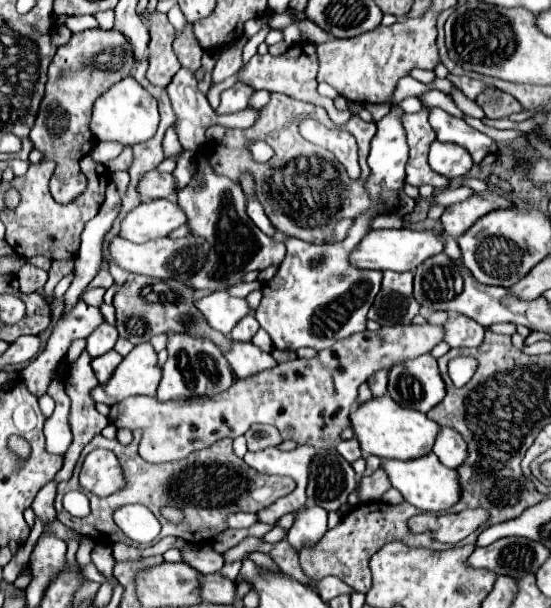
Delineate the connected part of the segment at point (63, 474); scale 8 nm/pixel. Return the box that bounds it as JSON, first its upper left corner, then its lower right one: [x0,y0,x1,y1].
[55,352,109,482]

